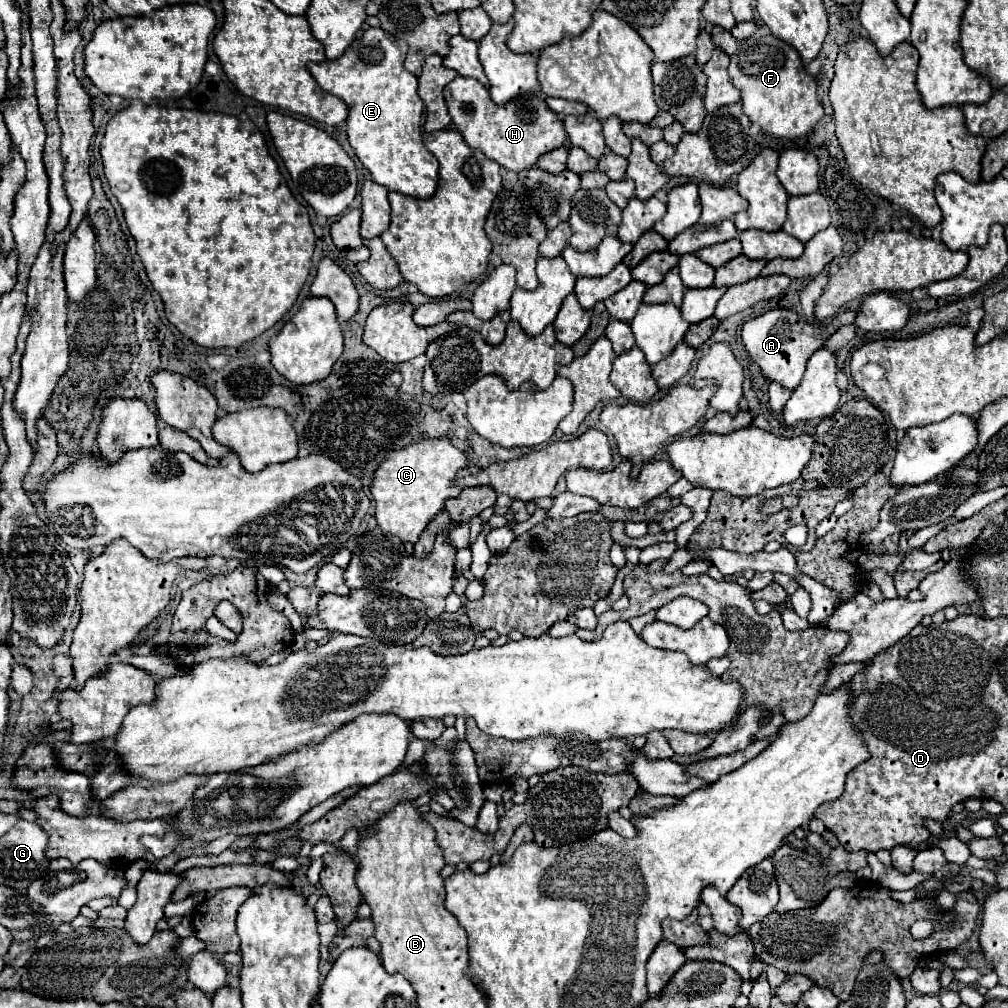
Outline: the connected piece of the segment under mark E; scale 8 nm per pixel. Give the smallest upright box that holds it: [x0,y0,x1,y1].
[308,27,438,199]

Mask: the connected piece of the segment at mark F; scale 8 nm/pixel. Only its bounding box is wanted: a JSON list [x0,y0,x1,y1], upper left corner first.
[728,25,824,139]

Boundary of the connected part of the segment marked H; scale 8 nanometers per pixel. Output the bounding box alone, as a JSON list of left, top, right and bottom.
[444,77,566,171]

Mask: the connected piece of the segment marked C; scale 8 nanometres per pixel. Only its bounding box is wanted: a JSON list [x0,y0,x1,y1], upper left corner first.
[372,439,466,543]

